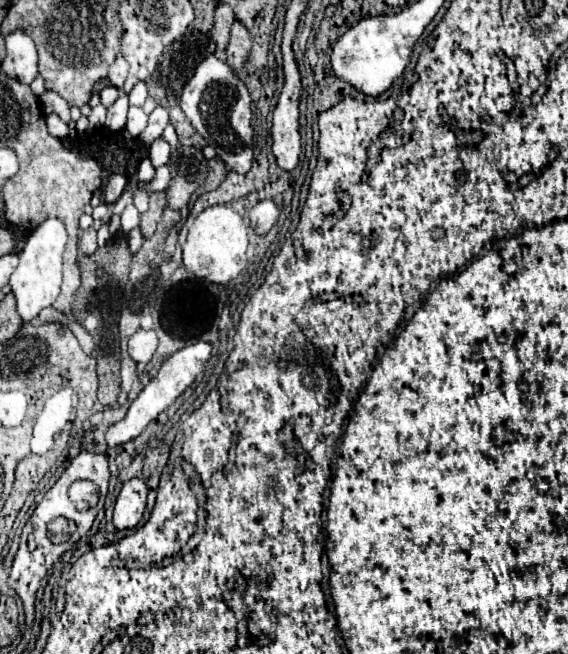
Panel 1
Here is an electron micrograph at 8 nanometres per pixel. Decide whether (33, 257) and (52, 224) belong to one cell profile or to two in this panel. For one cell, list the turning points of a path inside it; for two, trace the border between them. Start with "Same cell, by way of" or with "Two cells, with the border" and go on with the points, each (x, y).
Same cell, by way of (41, 241)

